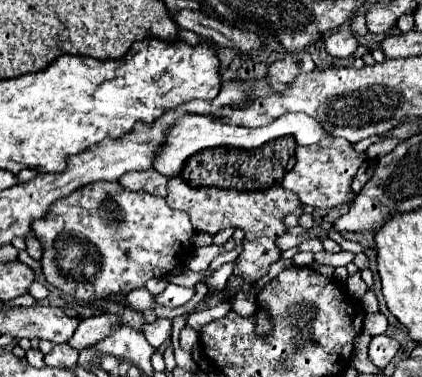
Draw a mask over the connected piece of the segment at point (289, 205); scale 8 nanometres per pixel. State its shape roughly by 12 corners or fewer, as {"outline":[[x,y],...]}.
{"outline":[[170,177],[166,203],[196,231],[242,229],[228,297],[282,257],[276,239],[296,193],[192,187]]}

